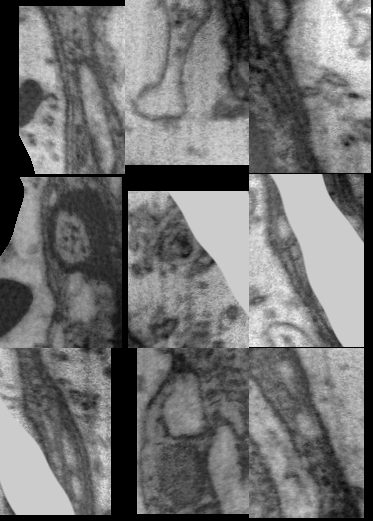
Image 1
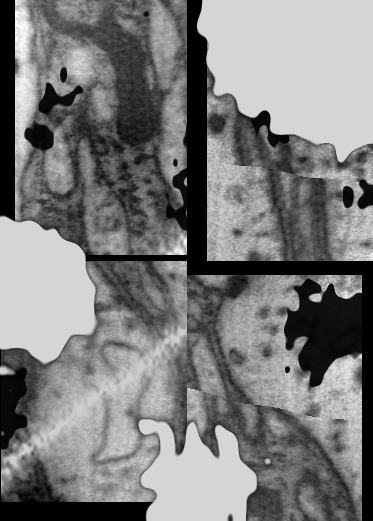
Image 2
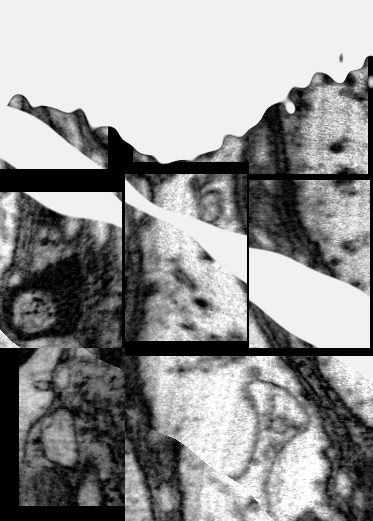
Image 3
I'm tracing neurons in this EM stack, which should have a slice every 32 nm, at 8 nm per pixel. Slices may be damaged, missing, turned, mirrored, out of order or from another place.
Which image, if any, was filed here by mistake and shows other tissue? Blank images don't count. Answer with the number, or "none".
none

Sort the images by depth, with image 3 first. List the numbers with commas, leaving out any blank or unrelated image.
3, 1, 2

